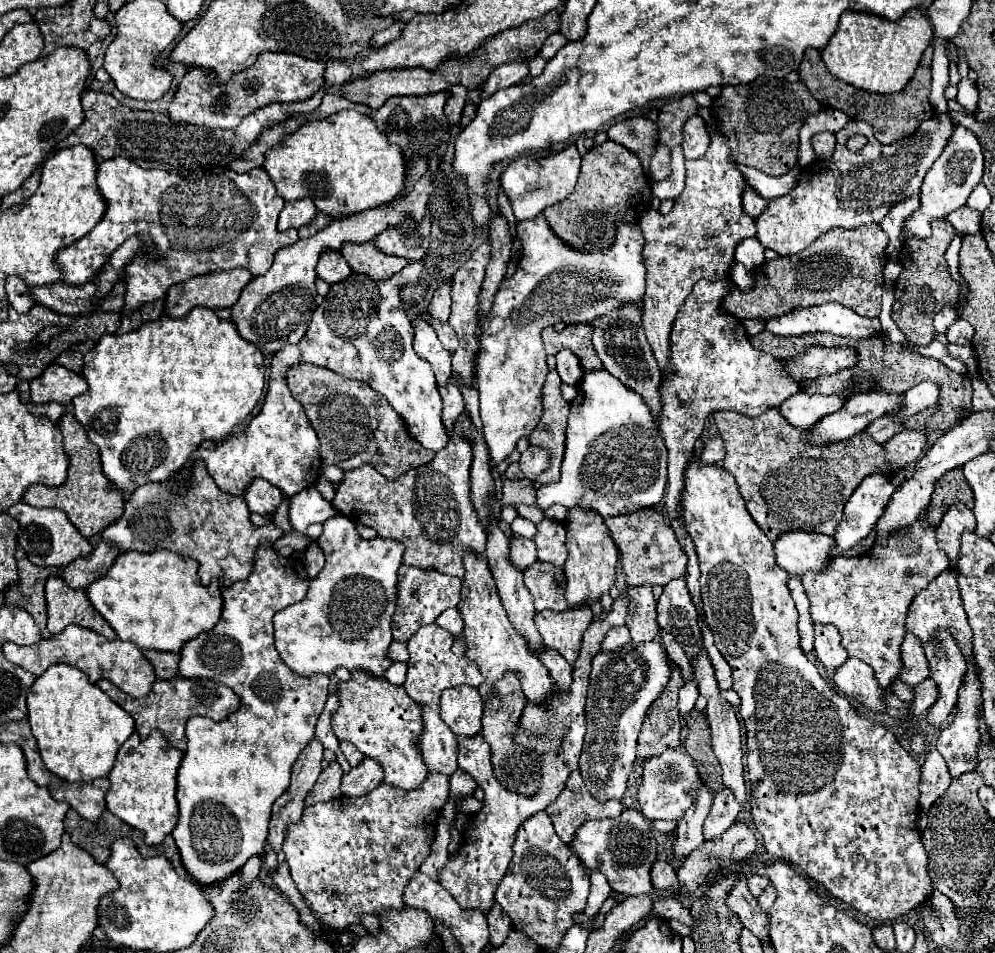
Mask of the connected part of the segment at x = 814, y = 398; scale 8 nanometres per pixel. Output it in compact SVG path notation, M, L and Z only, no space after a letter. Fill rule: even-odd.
M798 392L794 396L790 396L784 404L786 404L786 418L790 422L798 420L798 428L806 430L812 424L816 424L822 416L836 412L844 406L844 398L838 396L822 396L822 394L804 394Z

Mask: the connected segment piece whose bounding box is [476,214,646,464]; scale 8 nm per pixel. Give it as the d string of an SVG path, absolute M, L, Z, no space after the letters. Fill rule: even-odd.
M538 214L534 220L518 222L518 238L522 240L522 258L512 278L502 280L500 290L496 294L494 306L484 320L482 338L480 338L480 354L476 366L476 388L479 392L479 412L482 418L482 434L486 438L490 458L494 464L504 462L516 449L522 436L528 436L542 412L542 384L548 374L546 352L542 344L542 330L546 326L554 326L558 322L566 324L590 324L598 316L606 316L606 312L618 310L626 304L642 304L644 286L646 286L646 268L644 268L644 236L638 224L618 222L616 238L610 248L604 252L578 252L570 248L564 240L558 240L550 226L546 224L546 216Z

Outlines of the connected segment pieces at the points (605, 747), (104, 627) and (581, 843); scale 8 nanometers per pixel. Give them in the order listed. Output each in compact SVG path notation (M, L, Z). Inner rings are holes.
M628 642L624 648L614 652L598 652L592 660L592 672L590 672L590 688L586 698L586 738L584 748L580 756L580 774L584 778L584 784L588 792L594 798L622 798L626 792L628 776L634 770L636 760L636 740L640 734L640 726L644 720L646 710L650 704L662 694L670 680L670 666L666 652L660 642L650 644L632 644Z
M50 576L46 582L46 612L50 634L60 634L68 624L78 624L108 640L118 638L110 624L86 600L84 590L70 590L58 576Z
M634 808L624 810L618 818L584 822L574 834L574 840L568 844L568 848L590 872L602 872L614 892L624 892L630 896L654 890L650 882L650 868L656 860L656 846L658 844L648 820L644 820L644 816Z

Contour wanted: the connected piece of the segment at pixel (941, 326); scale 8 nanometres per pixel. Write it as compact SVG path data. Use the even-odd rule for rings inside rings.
M942 310L942 312L938 312L938 316L936 316L936 320L934 320L934 330L936 330L936 334L940 334L940 332L946 332L954 322L958 320L958 314L956 314L956 310Z

